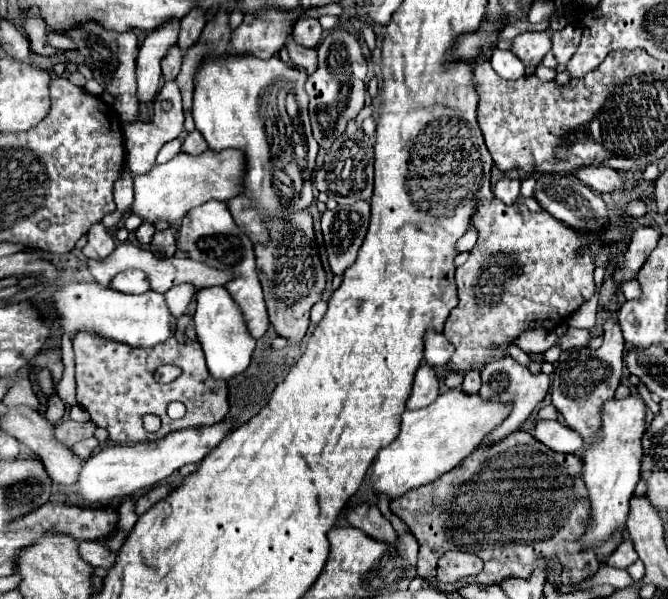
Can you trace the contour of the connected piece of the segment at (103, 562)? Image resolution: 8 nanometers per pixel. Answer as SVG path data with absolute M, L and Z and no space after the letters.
M80 541L78 553L92 567L104 567L104 569L108 569L116 557L116 553L108 551L100 541Z

